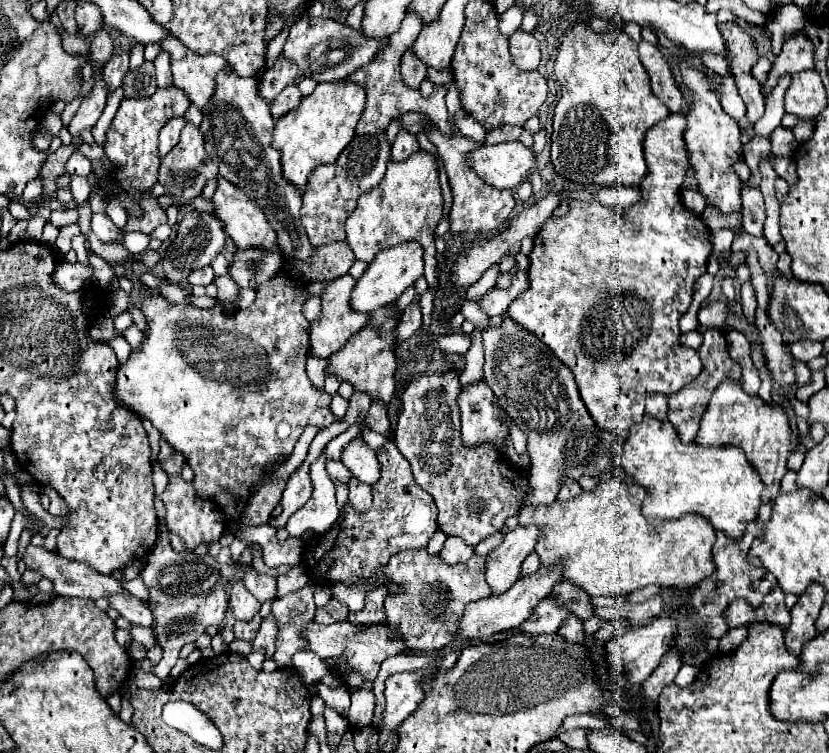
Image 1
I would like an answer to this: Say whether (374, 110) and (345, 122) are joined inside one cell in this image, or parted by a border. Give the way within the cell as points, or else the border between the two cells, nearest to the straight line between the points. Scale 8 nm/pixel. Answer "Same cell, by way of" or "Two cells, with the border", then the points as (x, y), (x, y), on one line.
Two cells, with the border (343, 150), (347, 147), (347, 144), (351, 143), (353, 136), (355, 136), (359, 118), (365, 107), (366, 92), (364, 88), (360, 87)

